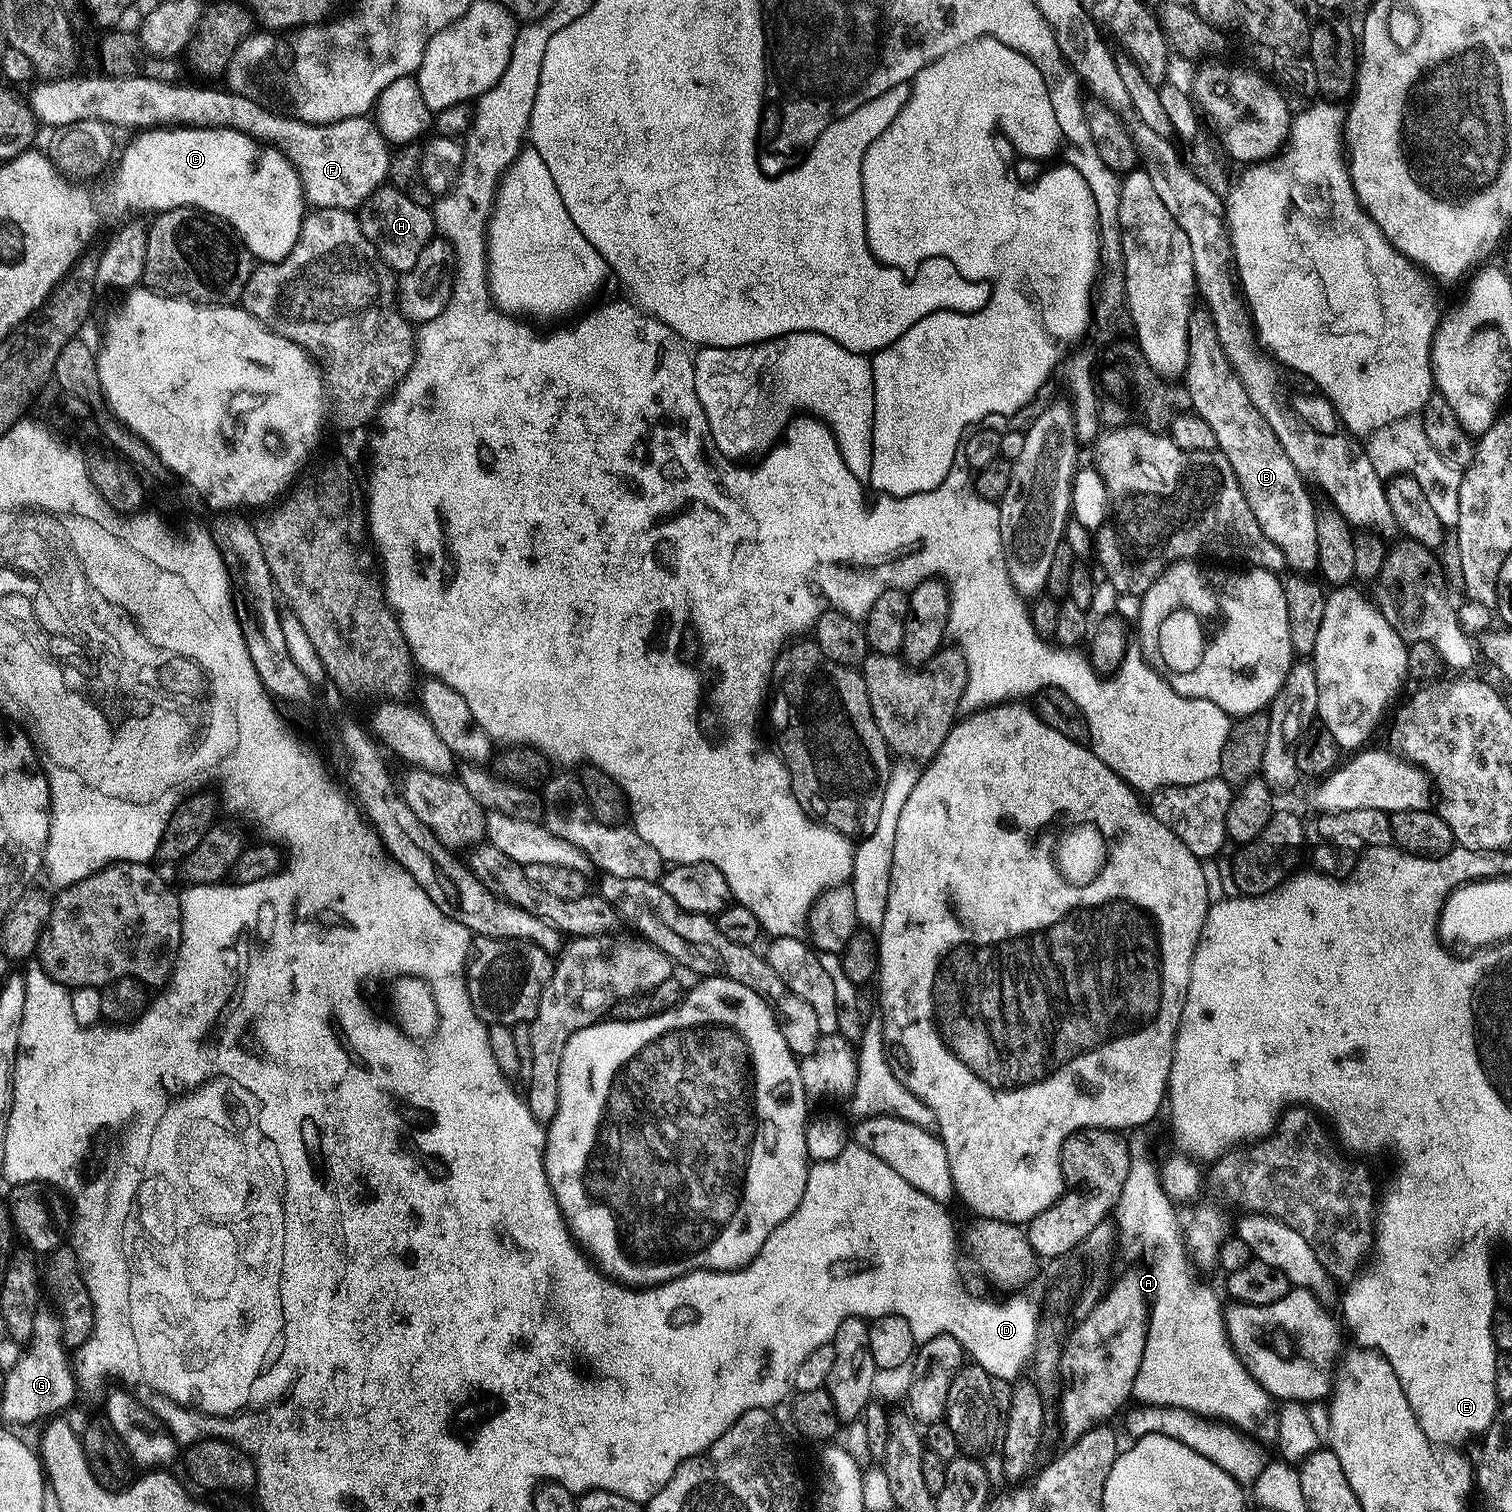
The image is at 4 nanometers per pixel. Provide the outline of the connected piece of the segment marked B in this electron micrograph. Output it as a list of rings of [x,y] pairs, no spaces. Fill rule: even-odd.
[[[1208,340],[1192,342],[1192,358],[1190,366],[1184,370],[1182,384],[1188,387],[1191,411],[1202,417],[1214,432],[1216,448],[1230,462],[1242,486],[1242,494],[1246,502],[1250,502],[1258,526],[1262,526],[1262,534],[1282,550],[1284,563],[1289,569],[1300,574],[1311,573],[1319,562],[1318,512],[1312,505],[1309,485],[1287,458],[1269,423],[1250,402],[1221,348],[1216,348],[1216,344]],[[1212,358],[1220,358],[1220,364],[1212,364]]]

